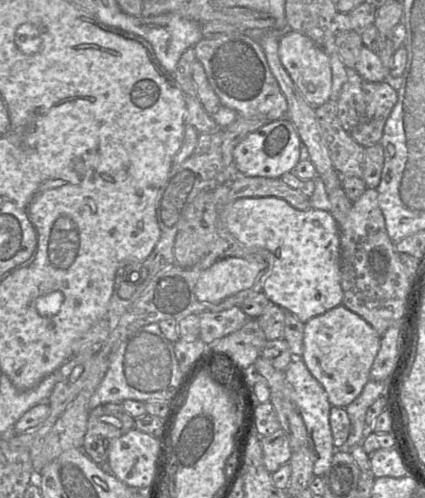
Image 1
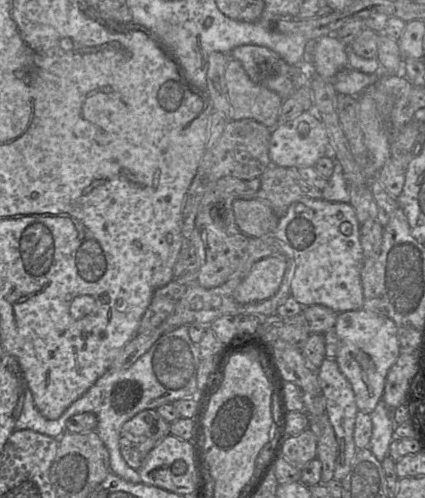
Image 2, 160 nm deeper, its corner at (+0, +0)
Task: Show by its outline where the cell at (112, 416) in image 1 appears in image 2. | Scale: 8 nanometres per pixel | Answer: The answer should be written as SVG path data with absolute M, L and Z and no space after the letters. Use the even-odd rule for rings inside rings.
M142 410L121 429L121 455L130 467L138 470L149 452L169 435L170 423L157 410Z

